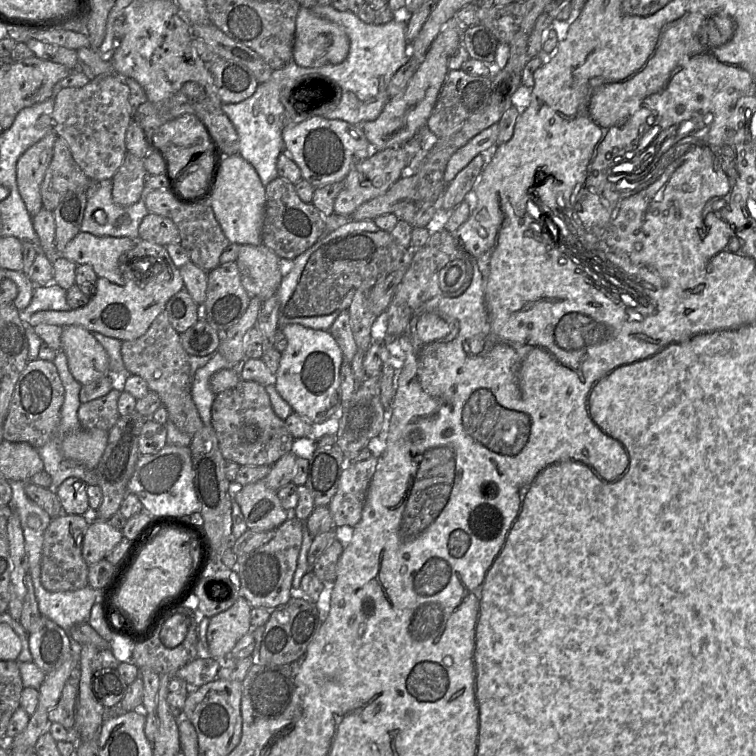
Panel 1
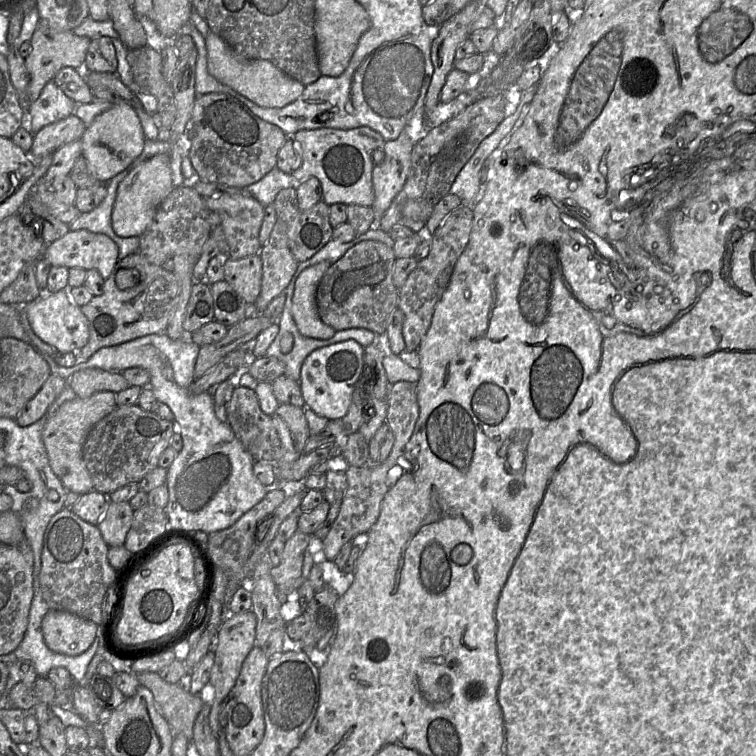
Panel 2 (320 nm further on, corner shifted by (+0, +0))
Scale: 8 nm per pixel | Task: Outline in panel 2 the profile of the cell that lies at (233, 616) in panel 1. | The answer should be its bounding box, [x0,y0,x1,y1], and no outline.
[209,611,257,739]

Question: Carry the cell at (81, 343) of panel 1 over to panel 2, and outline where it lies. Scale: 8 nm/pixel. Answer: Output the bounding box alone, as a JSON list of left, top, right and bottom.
[24,290,89,352]

